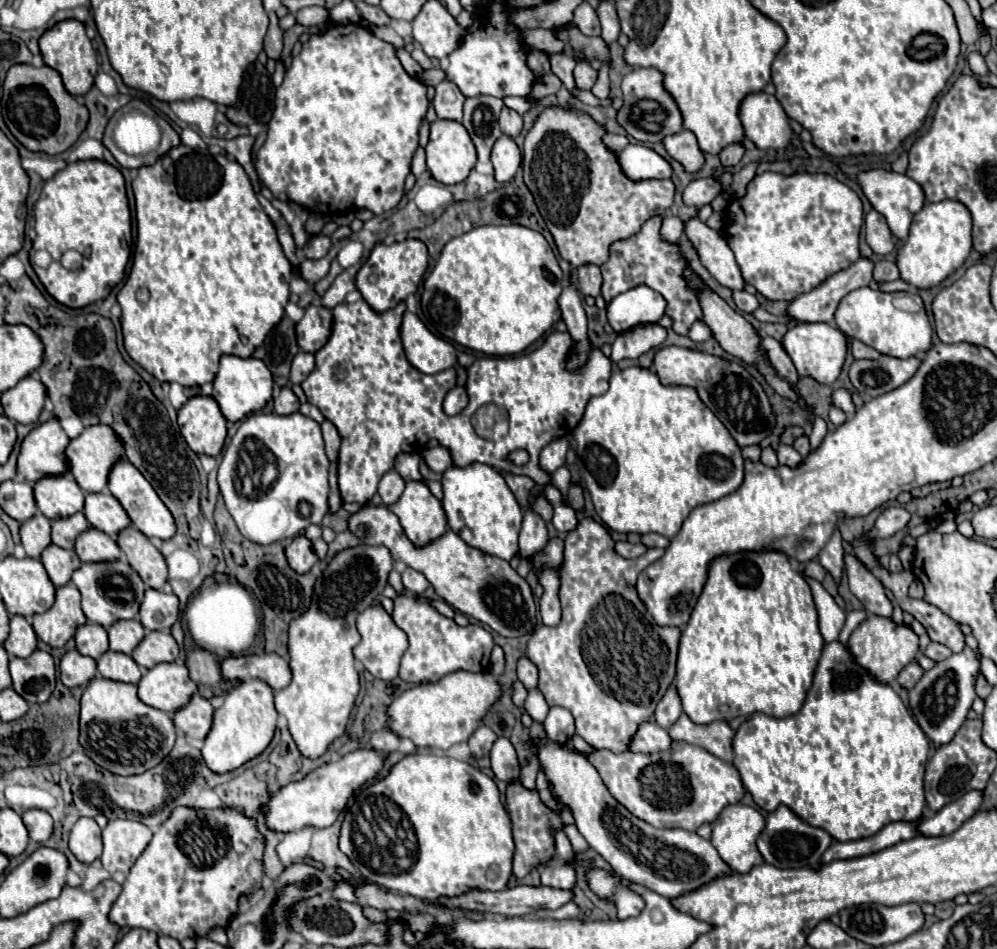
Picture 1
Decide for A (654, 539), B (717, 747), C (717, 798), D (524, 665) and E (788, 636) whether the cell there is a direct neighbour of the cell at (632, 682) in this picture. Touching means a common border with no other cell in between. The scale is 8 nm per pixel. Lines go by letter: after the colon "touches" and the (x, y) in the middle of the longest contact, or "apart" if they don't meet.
A: touches (657, 547)
B: apart
C: touches (611, 750)
D: touches (536, 667)
E: touches (676, 656)

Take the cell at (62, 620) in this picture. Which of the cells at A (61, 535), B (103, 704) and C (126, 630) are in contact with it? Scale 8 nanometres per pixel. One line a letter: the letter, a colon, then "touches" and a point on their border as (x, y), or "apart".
A: apart
B: apart
C: apart

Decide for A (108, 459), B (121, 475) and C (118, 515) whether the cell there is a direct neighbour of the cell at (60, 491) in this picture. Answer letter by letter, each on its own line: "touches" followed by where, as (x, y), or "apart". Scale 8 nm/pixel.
A: touches (77, 482)
B: apart
C: touches (84, 502)

